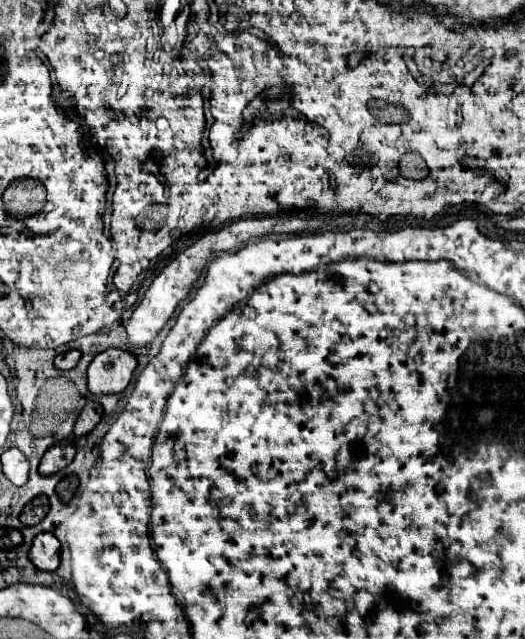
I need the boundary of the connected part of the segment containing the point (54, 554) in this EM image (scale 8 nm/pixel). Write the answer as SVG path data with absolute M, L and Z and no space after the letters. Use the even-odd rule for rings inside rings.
M52 533L36 535L30 549L30 561L42 571L56 571L60 565L60 541Z

